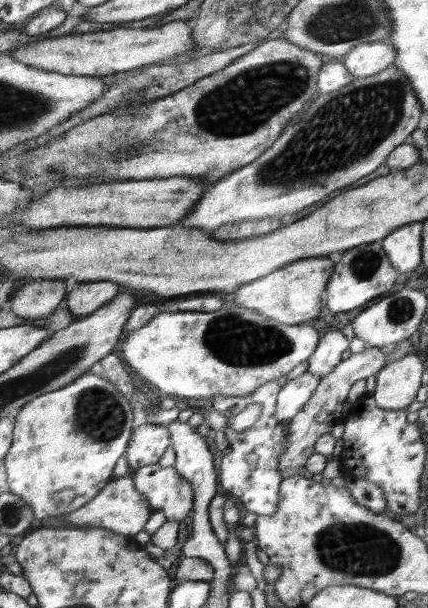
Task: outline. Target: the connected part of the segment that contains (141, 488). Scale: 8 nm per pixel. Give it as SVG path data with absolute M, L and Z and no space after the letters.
M158 463L149 464L137 468L132 474L132 479L135 481L136 489L148 500L152 512L163 510L167 519L177 519L181 522L181 518L185 518L189 514L189 510L194 507L193 499L195 498L195 490L191 490L191 483L185 480L179 472L173 467L161 468Z

